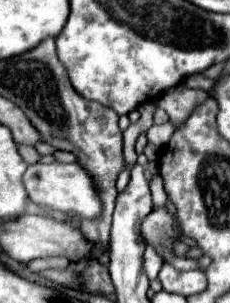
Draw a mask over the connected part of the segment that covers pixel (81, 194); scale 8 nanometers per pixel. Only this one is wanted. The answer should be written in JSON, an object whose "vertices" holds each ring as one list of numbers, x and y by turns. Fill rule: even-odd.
{"vertices":[[62,162,32,164,24,172,24,186,26,186,30,200,38,206,48,206,64,214,70,212,86,220,100,218,102,214,102,200,98,196,96,182,92,182,92,174,86,172,86,168,82,168,78,162,76,164,62,164]]}

